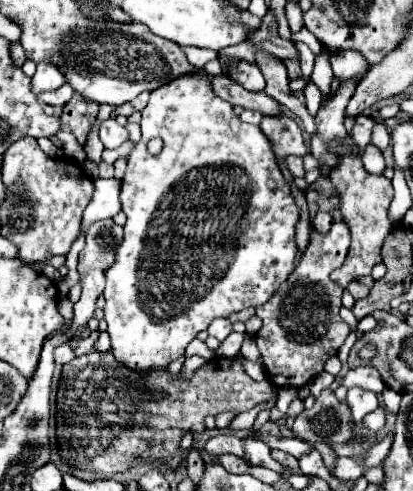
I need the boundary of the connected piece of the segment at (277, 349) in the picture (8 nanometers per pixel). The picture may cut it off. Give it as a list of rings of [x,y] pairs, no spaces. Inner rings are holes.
[[[342,221],[334,223],[328,233],[318,233],[312,226],[308,247],[288,281],[288,309],[280,309],[284,305],[284,297],[278,297],[280,293],[274,293],[270,301],[256,307],[262,329],[254,339],[268,377],[276,387],[302,387],[310,383],[324,371],[326,359],[338,355],[350,335],[350,325],[338,315],[344,289],[336,281],[330,281],[330,273],[344,263],[348,247],[350,231]]]

